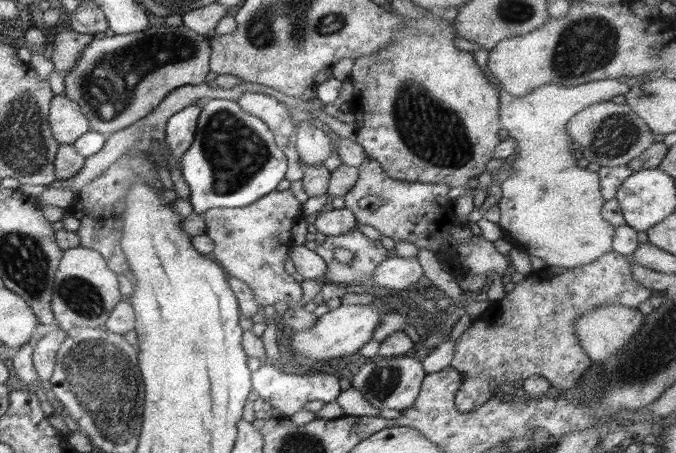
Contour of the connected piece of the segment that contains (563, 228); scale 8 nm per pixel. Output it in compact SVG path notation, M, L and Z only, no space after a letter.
M488 70L484 74L489 82L498 89L500 128L505 130L508 138L515 140L517 144L515 158L510 165L513 173L505 178L499 186L501 197L496 204L500 212L499 220L496 222L498 228L508 237L513 248L540 258L549 266L566 269L580 267L610 252L614 226L603 220L600 213L604 200L599 192L597 173L587 171L575 163L574 142L565 133L565 124L567 124L567 120L587 106L610 101L612 96L618 94L624 95L629 90L627 84L621 83L617 79L594 80L570 87L549 83L538 86L525 96L516 97L503 91L497 84L497 79Z

